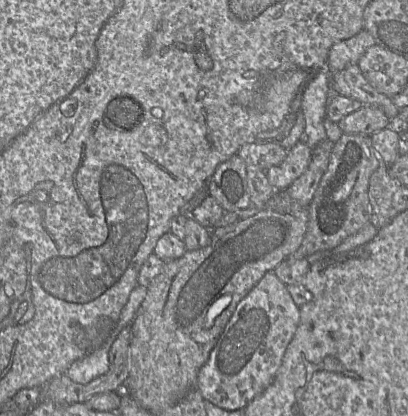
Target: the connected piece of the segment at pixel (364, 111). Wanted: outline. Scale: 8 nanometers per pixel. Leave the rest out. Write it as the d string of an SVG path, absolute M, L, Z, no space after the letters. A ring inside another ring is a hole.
M362 105L356 111L344 116L338 123L346 134L371 135L391 125L384 111L371 105Z

